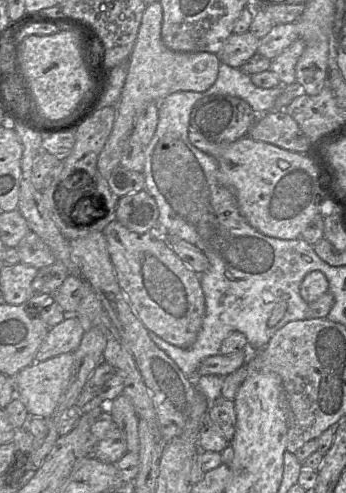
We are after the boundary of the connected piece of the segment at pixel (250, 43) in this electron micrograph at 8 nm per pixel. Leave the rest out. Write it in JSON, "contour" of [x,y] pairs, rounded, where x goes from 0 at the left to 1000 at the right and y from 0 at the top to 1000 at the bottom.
{"contour":[[[720,63],[671,67],[650,83],[642,99],[627,108],[627,114],[642,128],[691,138],[743,108],[746,91],[749,77]]]}

